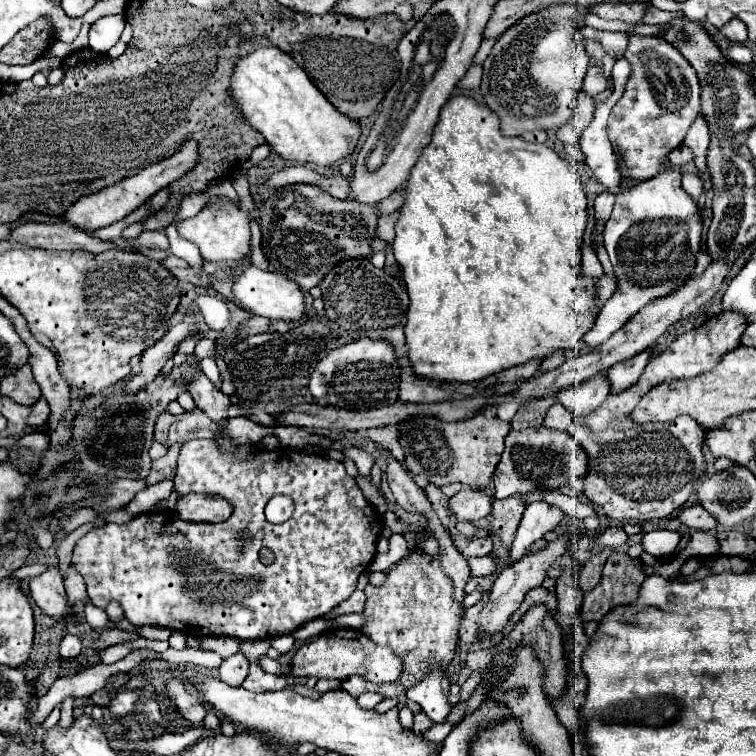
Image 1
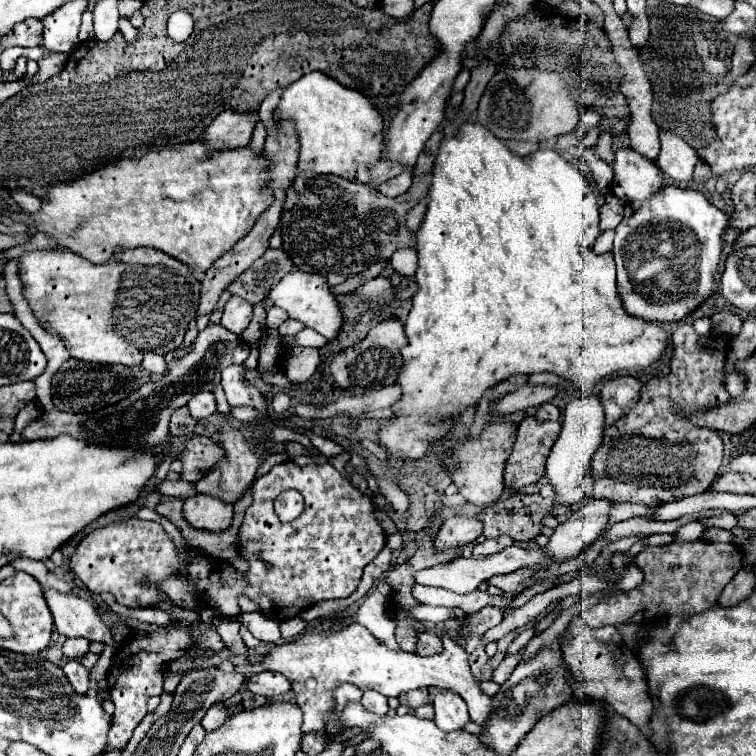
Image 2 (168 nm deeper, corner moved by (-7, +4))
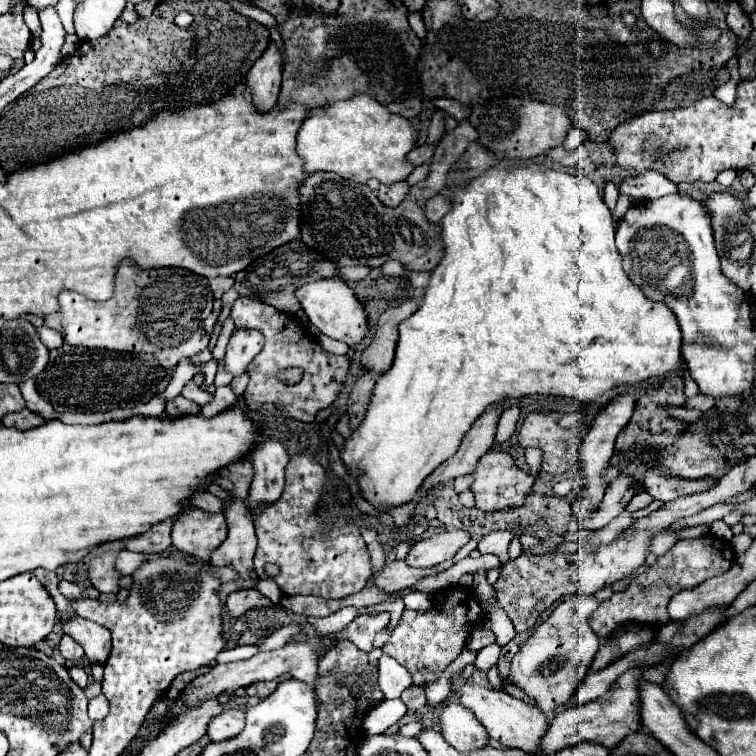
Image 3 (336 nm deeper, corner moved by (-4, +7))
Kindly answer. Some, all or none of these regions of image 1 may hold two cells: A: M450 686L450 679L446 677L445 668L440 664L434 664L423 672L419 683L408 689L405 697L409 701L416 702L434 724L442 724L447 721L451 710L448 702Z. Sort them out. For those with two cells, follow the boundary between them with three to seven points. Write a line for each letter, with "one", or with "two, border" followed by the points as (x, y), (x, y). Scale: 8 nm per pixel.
A: one

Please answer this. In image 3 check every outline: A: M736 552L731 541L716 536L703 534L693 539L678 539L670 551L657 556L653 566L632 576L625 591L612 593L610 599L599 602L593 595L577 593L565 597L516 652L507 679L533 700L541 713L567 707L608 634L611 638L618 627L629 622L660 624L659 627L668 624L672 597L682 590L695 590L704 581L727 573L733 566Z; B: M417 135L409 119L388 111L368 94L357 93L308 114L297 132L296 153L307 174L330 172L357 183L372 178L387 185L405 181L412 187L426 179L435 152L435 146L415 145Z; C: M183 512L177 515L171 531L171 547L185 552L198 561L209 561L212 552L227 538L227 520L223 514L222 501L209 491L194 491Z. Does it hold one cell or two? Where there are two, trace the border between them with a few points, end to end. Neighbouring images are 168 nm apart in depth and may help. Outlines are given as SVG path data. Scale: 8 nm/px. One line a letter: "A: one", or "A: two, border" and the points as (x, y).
A: two, border (599, 602), (589, 615), (588, 625), (602, 641)
B: two, border (415, 145), (405, 157), (412, 166), (412, 170), (405, 177), (405, 180)
C: two, border (189, 503), (208, 511), (222, 513)

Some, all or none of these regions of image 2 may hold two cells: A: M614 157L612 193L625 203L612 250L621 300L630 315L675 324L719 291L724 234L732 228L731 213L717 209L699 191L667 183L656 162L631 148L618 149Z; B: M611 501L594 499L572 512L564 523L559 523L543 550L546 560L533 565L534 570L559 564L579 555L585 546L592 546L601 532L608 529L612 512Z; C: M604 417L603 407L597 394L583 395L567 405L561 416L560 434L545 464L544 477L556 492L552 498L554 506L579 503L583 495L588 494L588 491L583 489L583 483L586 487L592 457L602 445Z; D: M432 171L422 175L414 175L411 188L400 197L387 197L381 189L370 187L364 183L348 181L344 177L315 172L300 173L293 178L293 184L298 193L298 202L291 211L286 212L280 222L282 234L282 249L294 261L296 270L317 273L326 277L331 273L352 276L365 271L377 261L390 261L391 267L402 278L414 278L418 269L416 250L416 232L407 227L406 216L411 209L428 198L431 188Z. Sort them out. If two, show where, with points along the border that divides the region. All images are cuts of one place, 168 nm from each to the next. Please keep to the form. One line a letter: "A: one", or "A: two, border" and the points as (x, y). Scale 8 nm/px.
A: two, border (667, 183), (652, 197), (625, 204)
B: one
C: one
D: two, border (415, 249), (410, 247), (397, 248), (392, 253), (390, 260)

